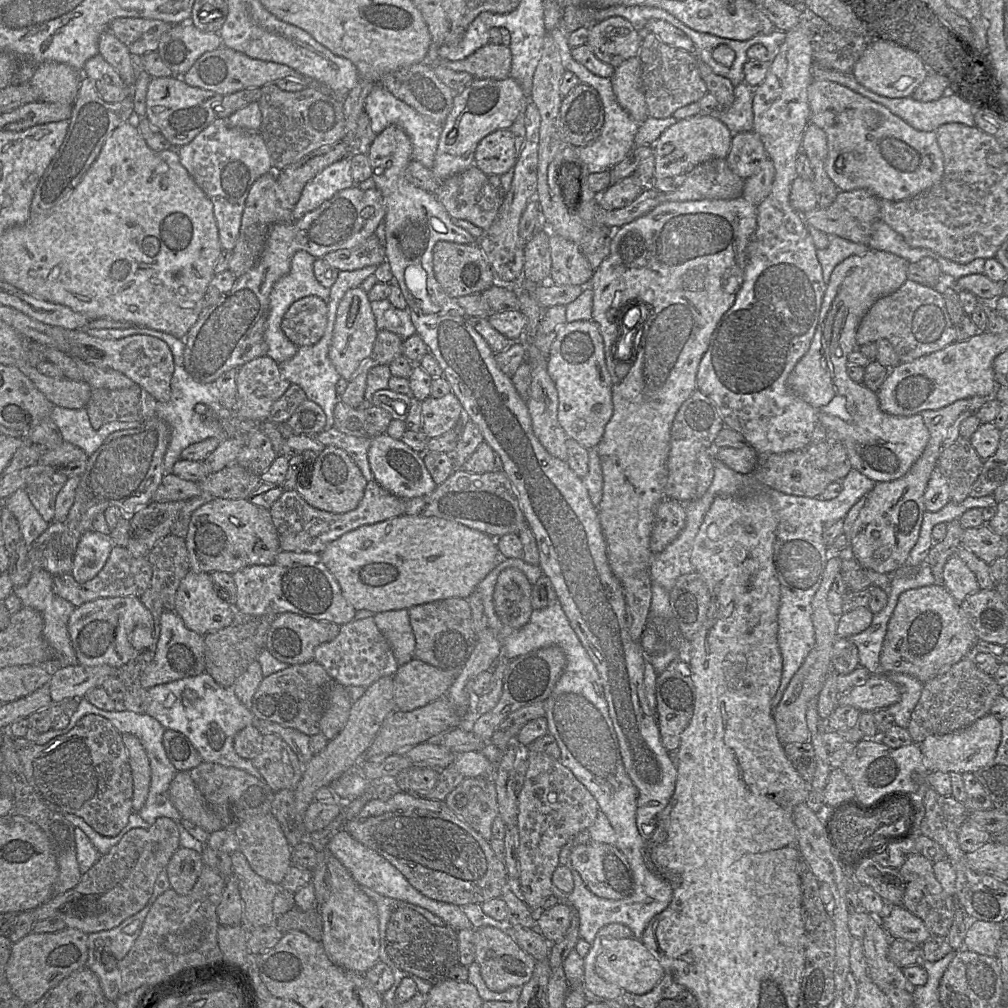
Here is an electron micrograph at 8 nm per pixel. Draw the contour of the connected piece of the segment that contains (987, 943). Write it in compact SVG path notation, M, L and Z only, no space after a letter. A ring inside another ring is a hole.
M973 919L968 925L964 948L978 954L996 957L997 947L1003 935L1000 924Z

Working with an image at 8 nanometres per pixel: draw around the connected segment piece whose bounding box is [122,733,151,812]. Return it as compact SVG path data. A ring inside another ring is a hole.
M122 734L133 778L133 810L139 812L146 802L150 783L151 769L148 756L139 739L130 734Z

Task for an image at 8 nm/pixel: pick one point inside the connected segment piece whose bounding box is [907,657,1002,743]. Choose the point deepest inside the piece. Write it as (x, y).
(962, 694)

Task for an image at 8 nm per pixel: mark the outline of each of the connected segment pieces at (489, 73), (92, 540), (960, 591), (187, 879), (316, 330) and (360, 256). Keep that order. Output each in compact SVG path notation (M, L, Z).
M488 43L469 57L449 61L439 59L434 66L467 72L478 79L504 80L511 76L512 55L509 46Z
M93 530L86 532L77 546L72 577L80 583L93 579L105 566L113 547L108 536Z
M956 555L951 556L943 568L943 585L959 603L981 589L975 574Z
M180 846L165 868L170 888L179 895L189 894L203 867L201 854L193 849Z
M307 296L288 308L281 321L281 330L296 346L311 346L324 335L327 320L328 303L318 296Z
M373 234L353 248L330 252L320 259L339 271L358 270L371 265L378 266L386 261L385 247Z

